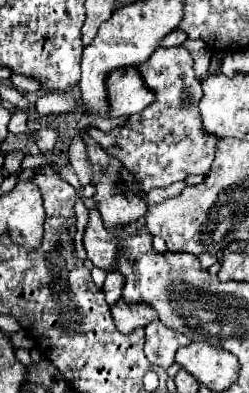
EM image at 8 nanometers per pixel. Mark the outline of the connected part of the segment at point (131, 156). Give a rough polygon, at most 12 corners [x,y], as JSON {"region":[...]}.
{"region":[[185,46],[139,66],[157,98],[117,134],[91,138],[165,188],[207,174],[217,138],[197,110]]}

